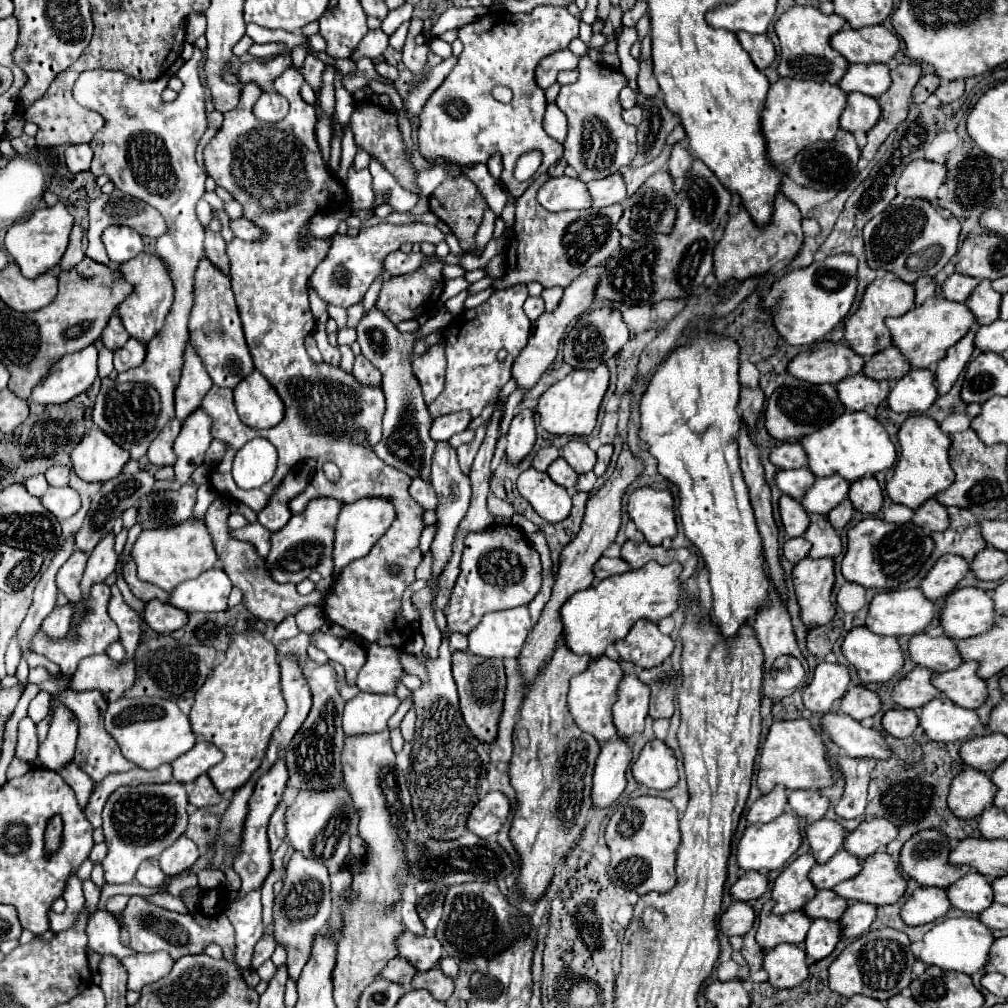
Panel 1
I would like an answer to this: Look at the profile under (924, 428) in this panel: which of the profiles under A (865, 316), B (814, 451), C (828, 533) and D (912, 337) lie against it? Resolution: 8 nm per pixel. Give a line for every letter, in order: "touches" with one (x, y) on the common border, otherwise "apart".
A: apart
B: touches (894, 464)
C: apart
D: apart

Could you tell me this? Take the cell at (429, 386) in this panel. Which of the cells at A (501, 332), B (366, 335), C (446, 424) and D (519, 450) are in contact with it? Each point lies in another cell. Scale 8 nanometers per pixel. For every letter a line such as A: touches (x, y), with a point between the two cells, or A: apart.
A: touches (445, 373)
B: touches (417, 379)
C: apart
D: apart

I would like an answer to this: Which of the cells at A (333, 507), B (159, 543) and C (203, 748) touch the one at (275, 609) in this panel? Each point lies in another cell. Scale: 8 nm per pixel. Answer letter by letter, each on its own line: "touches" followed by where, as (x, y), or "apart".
A: touches (272, 578)
B: touches (212, 541)
C: apart

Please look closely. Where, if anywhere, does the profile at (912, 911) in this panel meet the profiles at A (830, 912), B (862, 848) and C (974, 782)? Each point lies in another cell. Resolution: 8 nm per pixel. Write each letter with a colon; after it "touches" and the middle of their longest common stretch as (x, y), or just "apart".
A: apart
B: apart
C: apart

